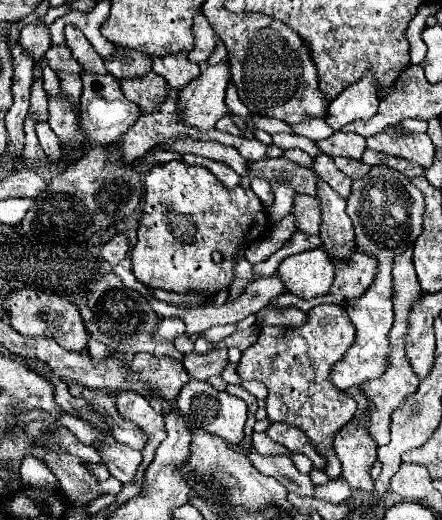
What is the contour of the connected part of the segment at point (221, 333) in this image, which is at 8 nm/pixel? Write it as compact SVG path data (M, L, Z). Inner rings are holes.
M228 324L228 326L214 326L214 328L210 328L210 330L204 332L204 338L206 338L206 340L212 340L212 342L220 342L220 340L224 340L226 336L230 336L234 330L236 330L234 324Z

